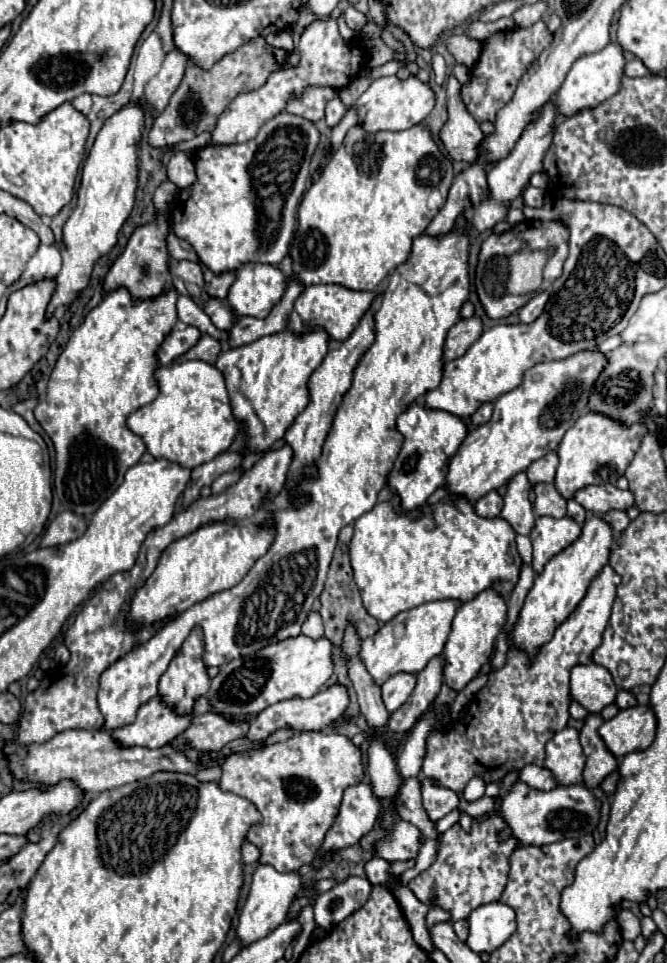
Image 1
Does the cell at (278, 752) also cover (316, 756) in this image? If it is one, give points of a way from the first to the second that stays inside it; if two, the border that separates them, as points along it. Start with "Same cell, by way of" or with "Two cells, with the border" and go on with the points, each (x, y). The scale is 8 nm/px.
Same cell, by way of (290, 768)

